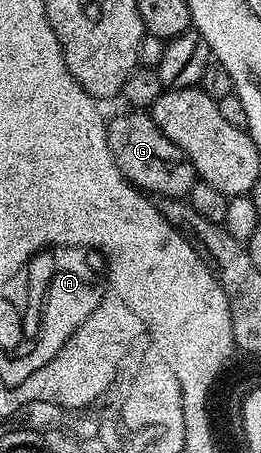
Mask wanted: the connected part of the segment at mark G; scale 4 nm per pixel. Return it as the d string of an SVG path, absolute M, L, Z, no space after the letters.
M126 112L109 119L106 135L108 148L116 168L127 179L131 186L137 187L147 195L158 194L159 199L185 199L196 181L194 166L188 156L164 132L160 132L153 117L146 112Z

